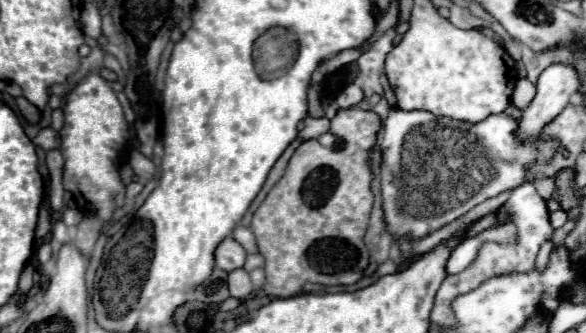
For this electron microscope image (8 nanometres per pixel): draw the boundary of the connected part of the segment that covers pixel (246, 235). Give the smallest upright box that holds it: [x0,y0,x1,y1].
[231,226,257,252]

